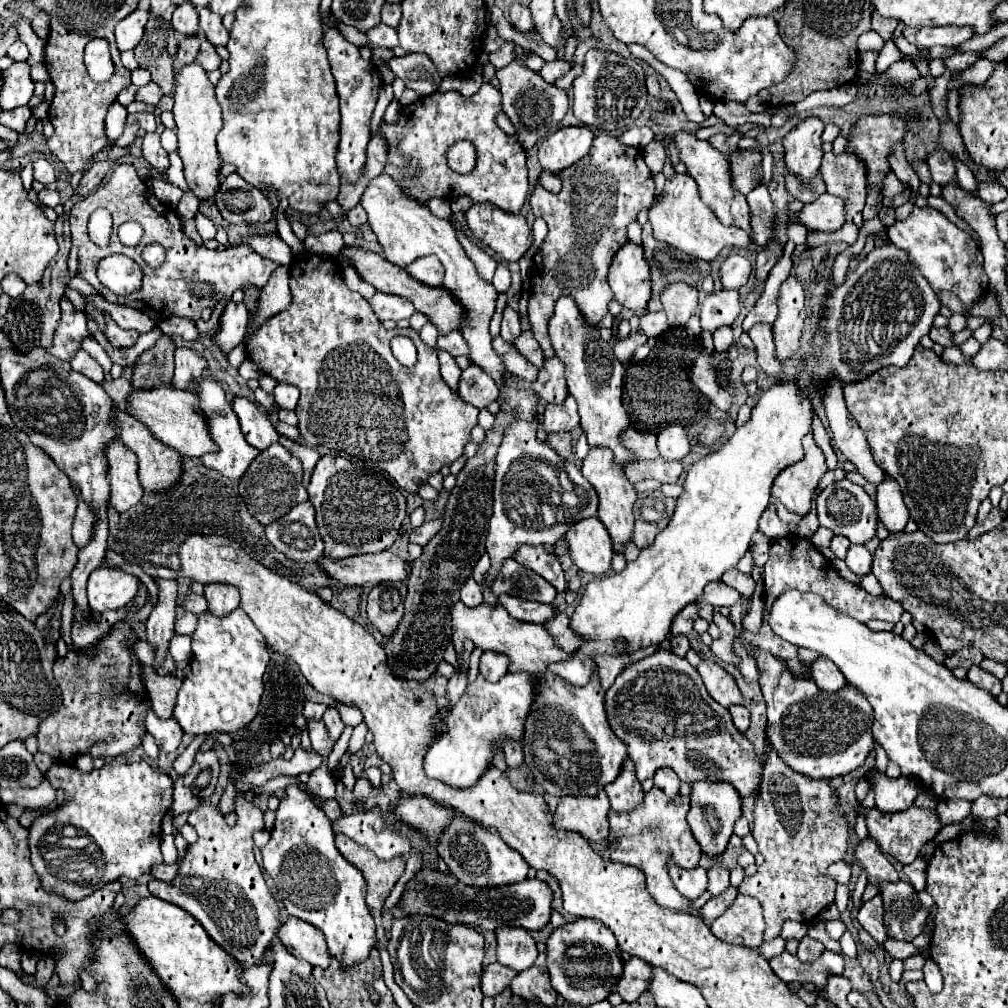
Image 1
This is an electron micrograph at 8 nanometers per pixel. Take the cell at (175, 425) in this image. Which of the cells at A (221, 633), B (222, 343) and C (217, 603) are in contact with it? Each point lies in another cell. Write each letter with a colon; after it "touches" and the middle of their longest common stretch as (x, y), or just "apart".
A: apart
B: apart
C: apart

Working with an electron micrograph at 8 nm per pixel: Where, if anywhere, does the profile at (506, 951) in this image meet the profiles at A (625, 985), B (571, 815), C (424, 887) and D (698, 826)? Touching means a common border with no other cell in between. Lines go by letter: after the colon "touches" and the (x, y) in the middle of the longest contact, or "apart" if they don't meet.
A: apart
B: apart
C: touches (513, 925)
D: apart

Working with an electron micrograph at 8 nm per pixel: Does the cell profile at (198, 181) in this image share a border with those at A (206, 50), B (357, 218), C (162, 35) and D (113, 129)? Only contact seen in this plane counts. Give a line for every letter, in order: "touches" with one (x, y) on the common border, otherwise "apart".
A: touches (201, 66)
B: apart
C: touches (174, 83)
D: apart

